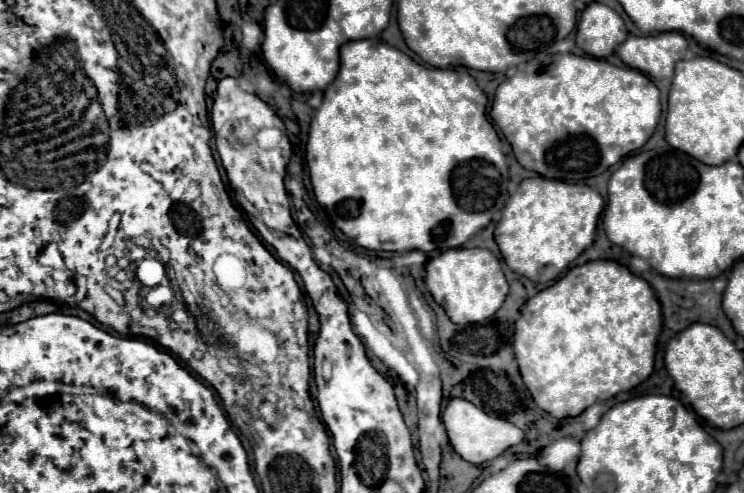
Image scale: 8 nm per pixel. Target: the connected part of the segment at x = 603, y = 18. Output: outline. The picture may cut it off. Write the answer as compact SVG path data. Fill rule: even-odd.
M591 2L577 26L577 46L595 58L605 58L627 38L623 18L605 4Z

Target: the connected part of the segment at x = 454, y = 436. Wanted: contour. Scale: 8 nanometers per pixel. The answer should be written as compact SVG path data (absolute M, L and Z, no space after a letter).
M453 398L449 400L445 412L443 412L443 424L447 428L449 434L449 442L455 448L455 452L471 462L471 464L483 464L487 460L497 458L501 452L505 452L507 448L519 444L523 440L523 430L517 428L515 424L497 418L497 416L489 416L487 412L483 412L481 408L477 408L475 404L463 400L463 398Z

